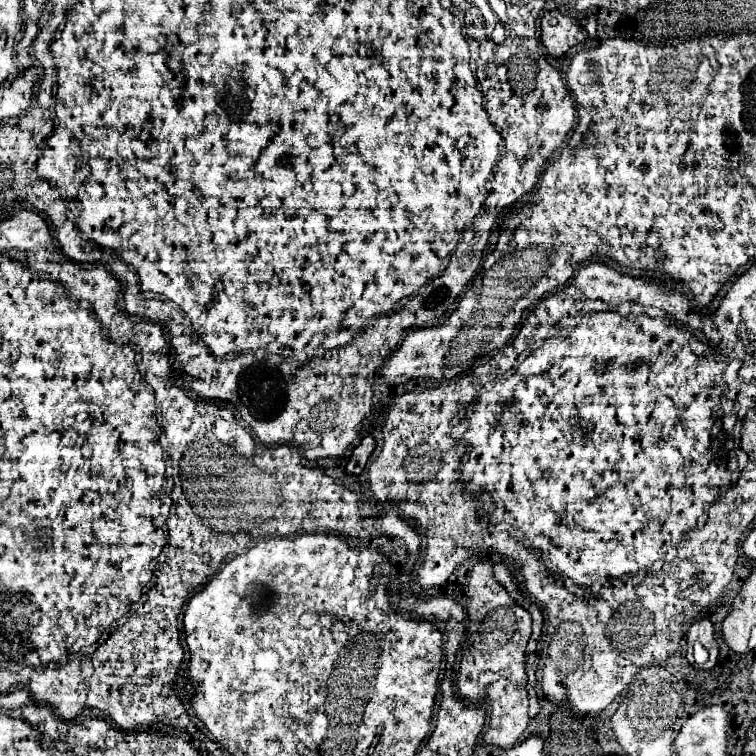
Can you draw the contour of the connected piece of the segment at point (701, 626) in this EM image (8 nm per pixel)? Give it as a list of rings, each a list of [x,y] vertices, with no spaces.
[[[701,618],[701,620],[697,620],[697,622],[693,622],[691,624],[691,628],[687,630],[687,652],[686,658],[688,662],[694,667],[696,663],[693,659],[693,642],[701,642],[707,650],[709,650],[709,654],[711,654],[711,658],[709,658],[709,662],[705,662],[705,664],[701,664],[701,668],[705,668],[705,670],[709,670],[715,666],[715,662],[717,662],[717,656],[719,656],[719,650],[717,650],[717,642],[715,642],[715,630],[713,630],[713,624],[711,624],[711,620],[707,620],[707,618]]]

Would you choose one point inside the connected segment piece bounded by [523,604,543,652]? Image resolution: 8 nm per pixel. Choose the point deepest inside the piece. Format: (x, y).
(535, 612)

